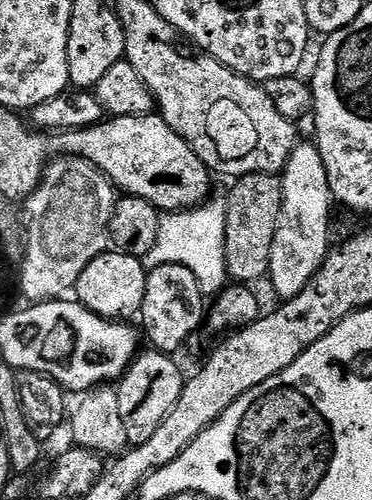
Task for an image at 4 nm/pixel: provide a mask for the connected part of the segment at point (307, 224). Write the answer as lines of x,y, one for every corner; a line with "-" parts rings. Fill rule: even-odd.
298,143
281,173
283,208
271,246
268,279
282,301
289,301
318,274
331,249
331,208
333,193
327,179
323,158
316,143

